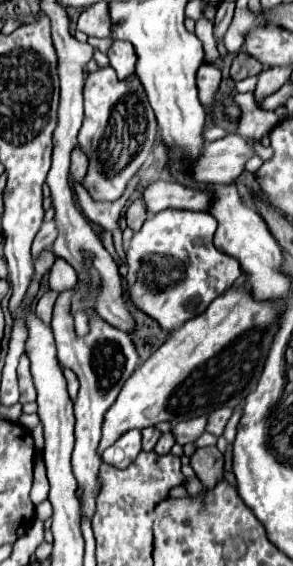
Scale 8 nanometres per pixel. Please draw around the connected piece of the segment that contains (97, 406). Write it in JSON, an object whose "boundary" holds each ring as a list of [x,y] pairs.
{"boundary":[[[73,289],[61,291],[55,307],[53,307],[53,319],[51,329],[57,343],[57,355],[63,367],[73,369],[79,377],[81,389],[75,399],[75,451],[73,451],[73,475],[77,479],[77,497],[81,503],[81,517],[89,519],[95,515],[95,501],[101,489],[99,481],[99,467],[101,467],[101,455],[99,455],[99,437],[103,429],[103,415],[107,409],[115,403],[115,397],[119,395],[119,389],[123,387],[123,381],[131,377],[135,371],[139,357],[135,353],[135,345],[131,343],[129,335],[121,329],[115,329],[107,325],[99,315],[91,317],[91,329],[83,337],[75,337],[75,327],[71,325],[71,301],[75,297]]]}

